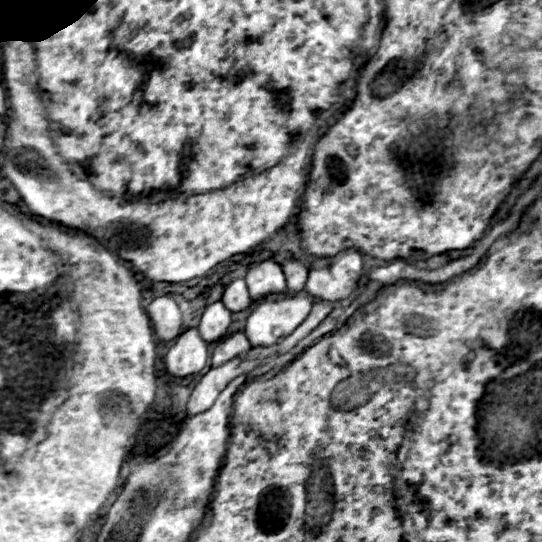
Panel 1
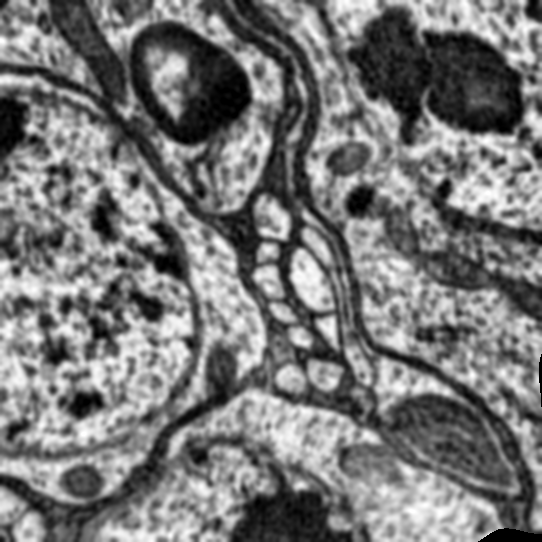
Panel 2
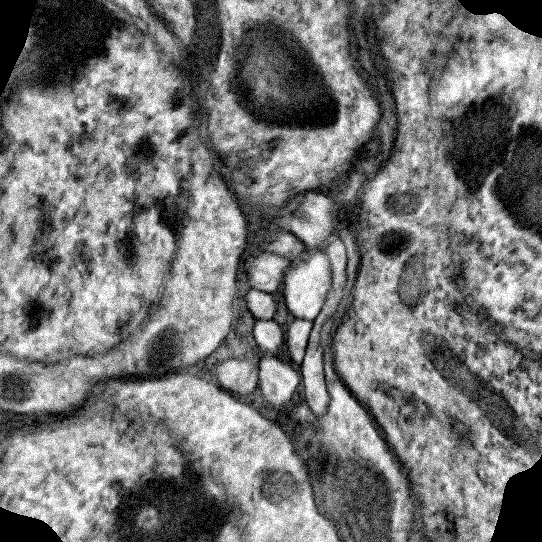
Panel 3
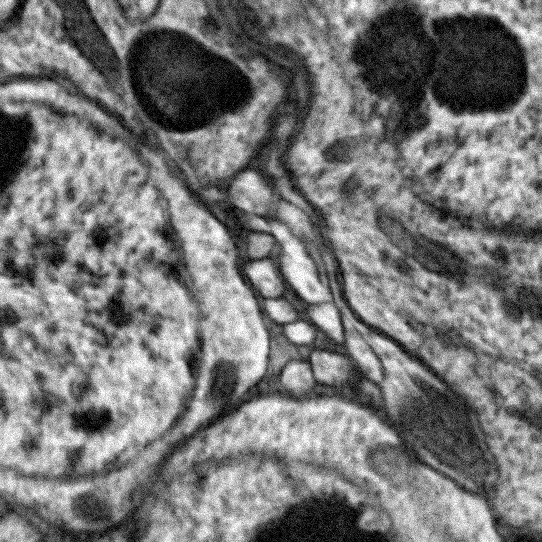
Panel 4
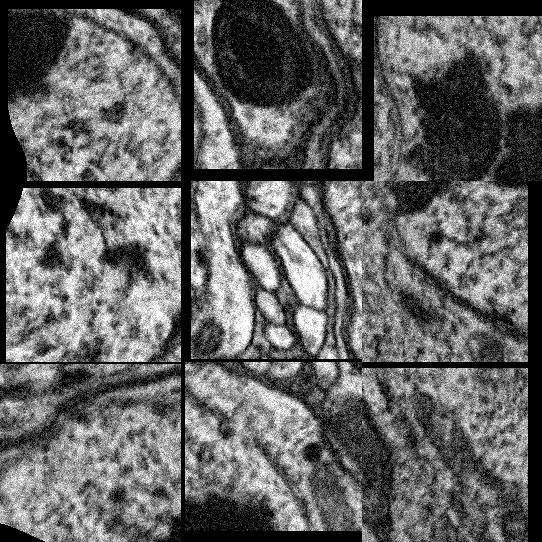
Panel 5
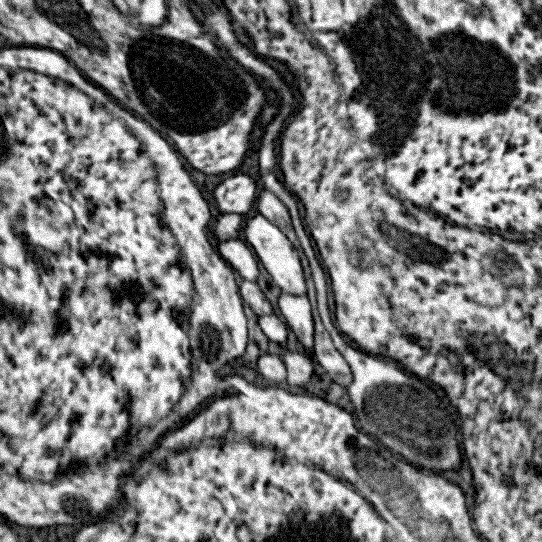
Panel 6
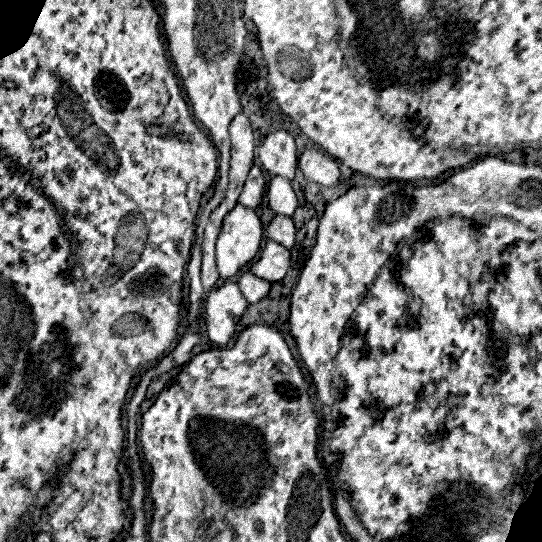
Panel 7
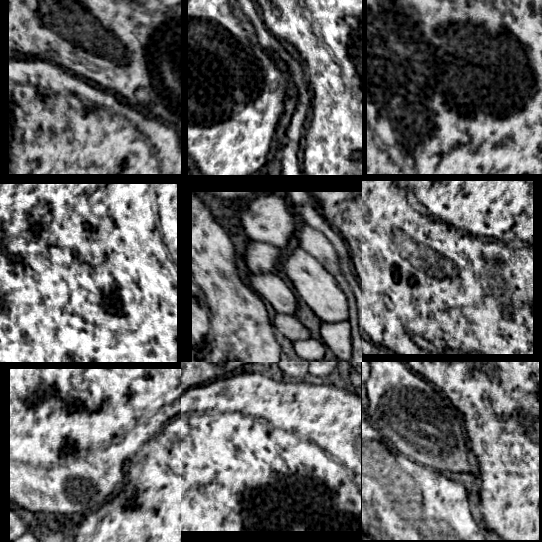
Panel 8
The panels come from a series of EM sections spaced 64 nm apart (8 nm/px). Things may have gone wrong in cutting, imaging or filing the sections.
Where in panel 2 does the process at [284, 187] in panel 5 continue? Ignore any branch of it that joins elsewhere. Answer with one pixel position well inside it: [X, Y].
[272, 221]

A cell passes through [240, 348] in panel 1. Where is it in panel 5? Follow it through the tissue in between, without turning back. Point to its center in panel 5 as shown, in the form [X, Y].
[311, 323]

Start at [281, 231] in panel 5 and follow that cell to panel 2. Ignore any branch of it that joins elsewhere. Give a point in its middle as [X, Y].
[310, 283]

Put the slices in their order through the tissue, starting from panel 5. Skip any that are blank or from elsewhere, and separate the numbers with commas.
5, 6, 8, 4, 2, 3, 7, 1

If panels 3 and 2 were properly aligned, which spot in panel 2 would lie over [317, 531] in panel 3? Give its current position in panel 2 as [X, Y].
[425, 481]

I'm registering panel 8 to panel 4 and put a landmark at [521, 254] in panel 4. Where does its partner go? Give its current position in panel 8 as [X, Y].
[517, 260]

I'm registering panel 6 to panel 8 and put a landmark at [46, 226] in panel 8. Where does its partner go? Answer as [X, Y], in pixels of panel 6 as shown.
[64, 216]

